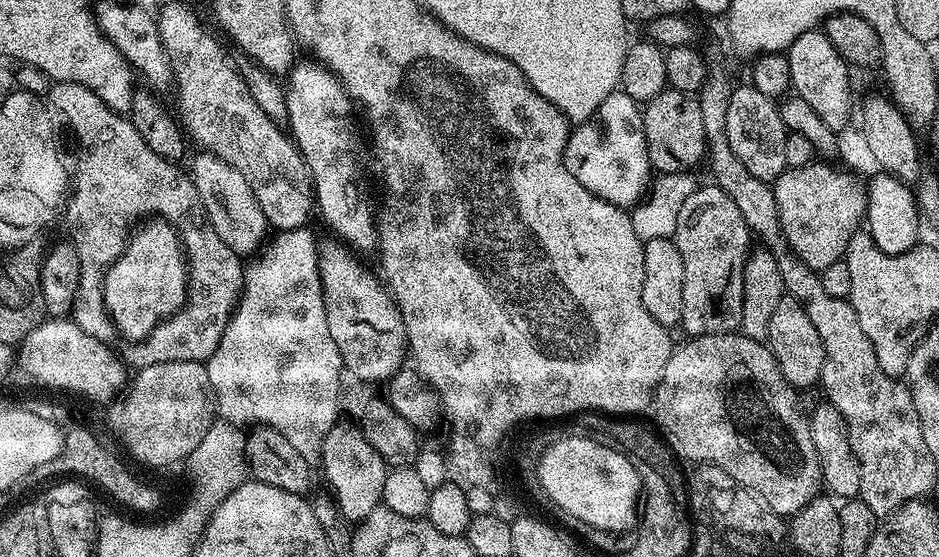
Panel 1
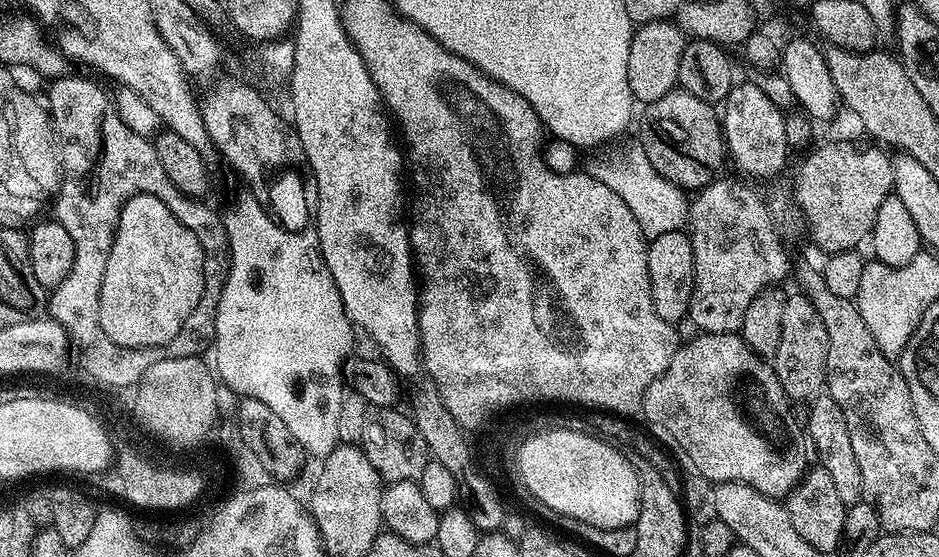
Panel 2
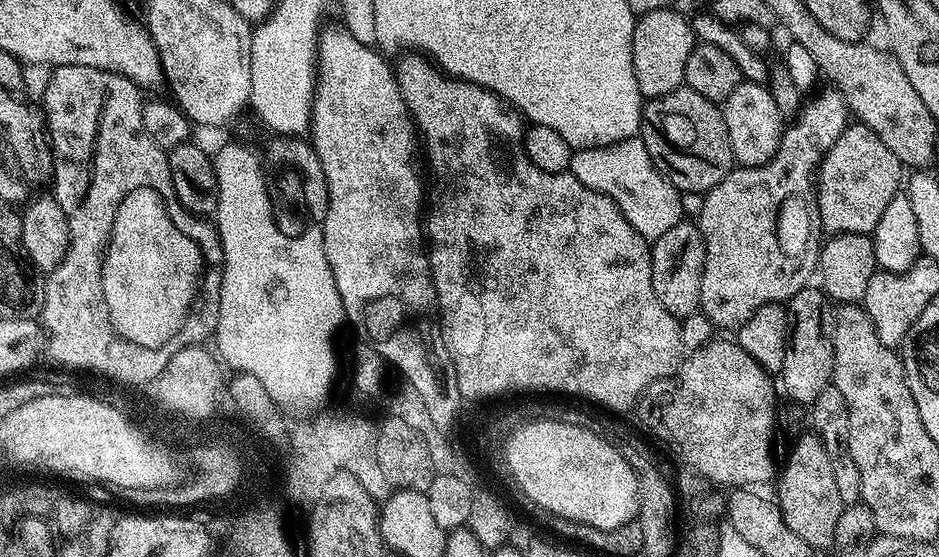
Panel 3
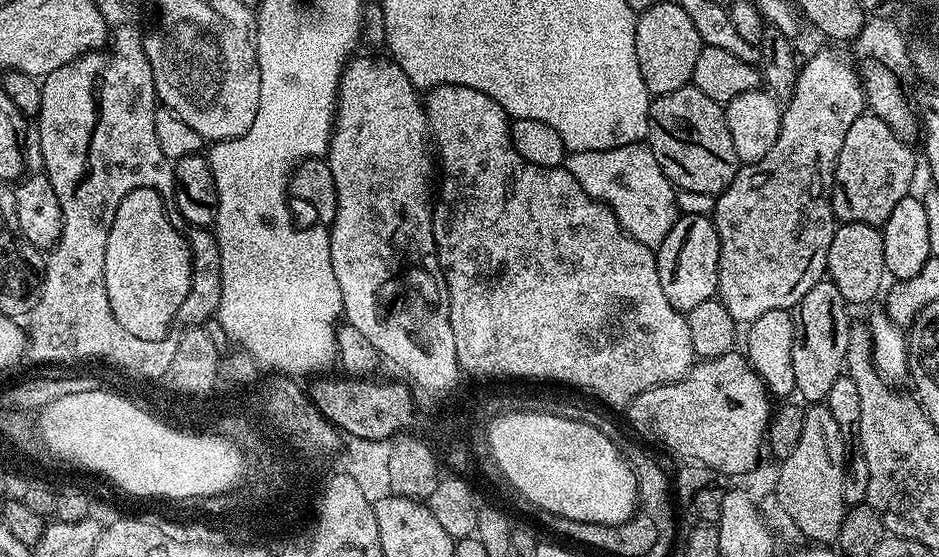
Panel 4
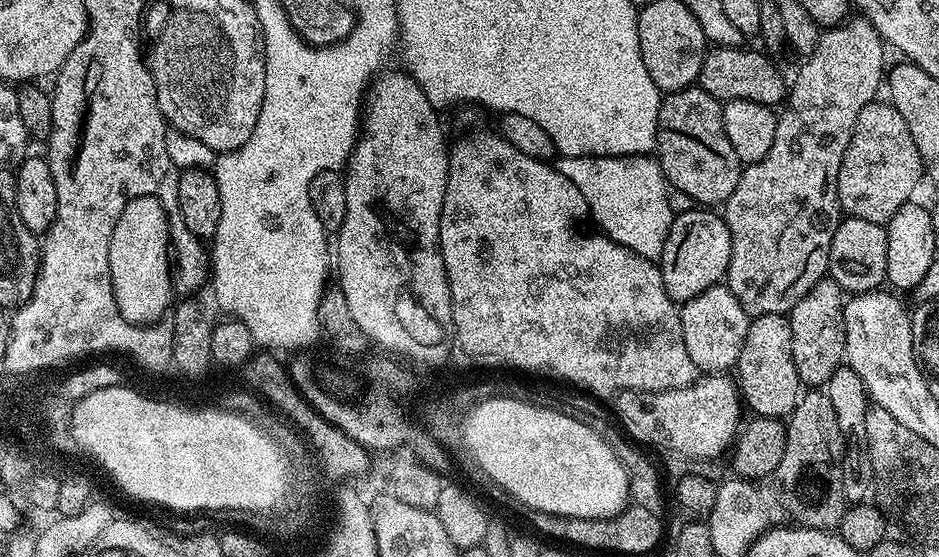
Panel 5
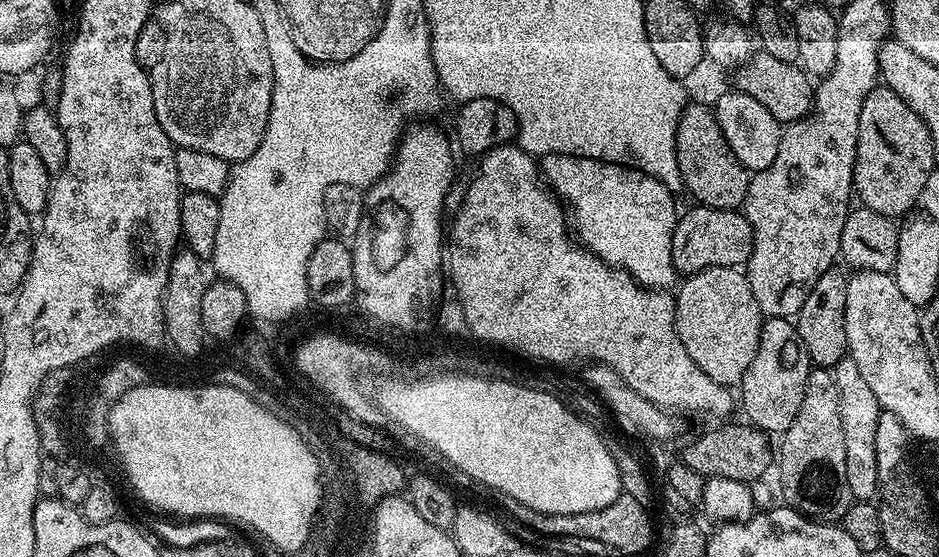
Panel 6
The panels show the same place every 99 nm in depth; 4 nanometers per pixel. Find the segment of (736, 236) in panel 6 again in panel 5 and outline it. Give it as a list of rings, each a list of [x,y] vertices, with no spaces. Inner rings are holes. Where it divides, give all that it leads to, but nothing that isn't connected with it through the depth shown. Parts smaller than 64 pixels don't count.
[[[692,206],[689,212],[677,211],[672,218],[672,225],[668,231],[668,237],[664,243],[664,249],[658,261],[658,267],[662,274],[662,282],[666,294],[672,300],[683,302],[702,294],[702,290],[713,288],[715,284],[725,279],[728,263],[732,257],[732,235],[726,226],[723,215],[714,213],[704,206]]]

